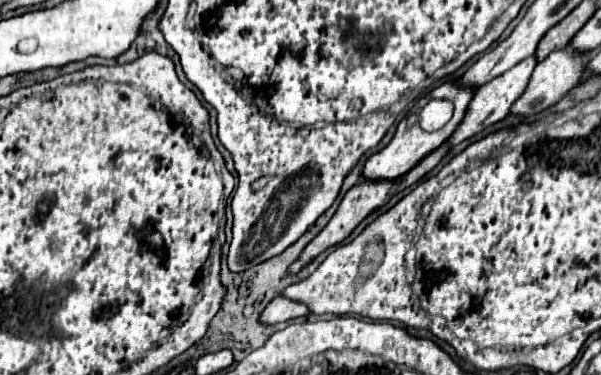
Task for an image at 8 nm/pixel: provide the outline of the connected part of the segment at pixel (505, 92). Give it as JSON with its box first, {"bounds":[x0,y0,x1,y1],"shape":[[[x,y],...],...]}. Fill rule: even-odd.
{"bounds":[447,57,537,151],"shape":[[[535,57],[523,59],[523,63],[515,65],[511,71],[505,71],[503,75],[499,75],[499,79],[493,79],[491,83],[479,87],[479,89],[475,91],[473,99],[471,99],[469,105],[467,105],[467,111],[465,111],[463,121],[459,123],[459,127],[453,131],[453,135],[451,135],[449,141],[447,141],[447,143],[449,143],[449,151],[451,151],[455,145],[459,145],[459,143],[463,143],[463,141],[467,141],[467,139],[479,135],[483,129],[487,129],[487,127],[499,123],[499,121],[509,113],[511,103],[523,93],[523,87],[527,87],[527,79],[531,77],[531,71],[535,69],[535,65],[537,65]]]}

